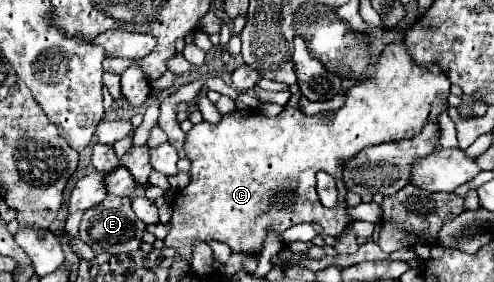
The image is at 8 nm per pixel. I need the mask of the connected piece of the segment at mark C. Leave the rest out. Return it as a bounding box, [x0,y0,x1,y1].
[165,40,451,262]

